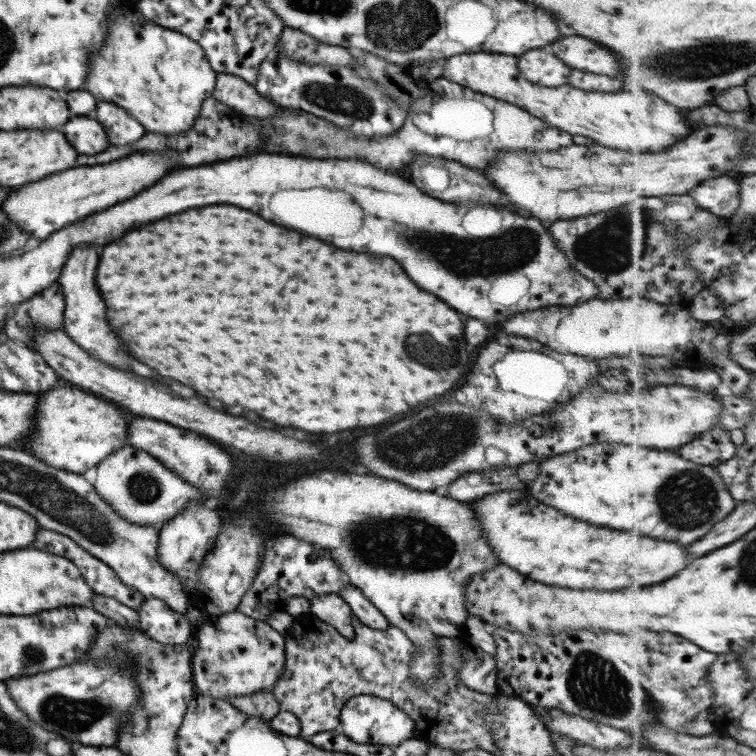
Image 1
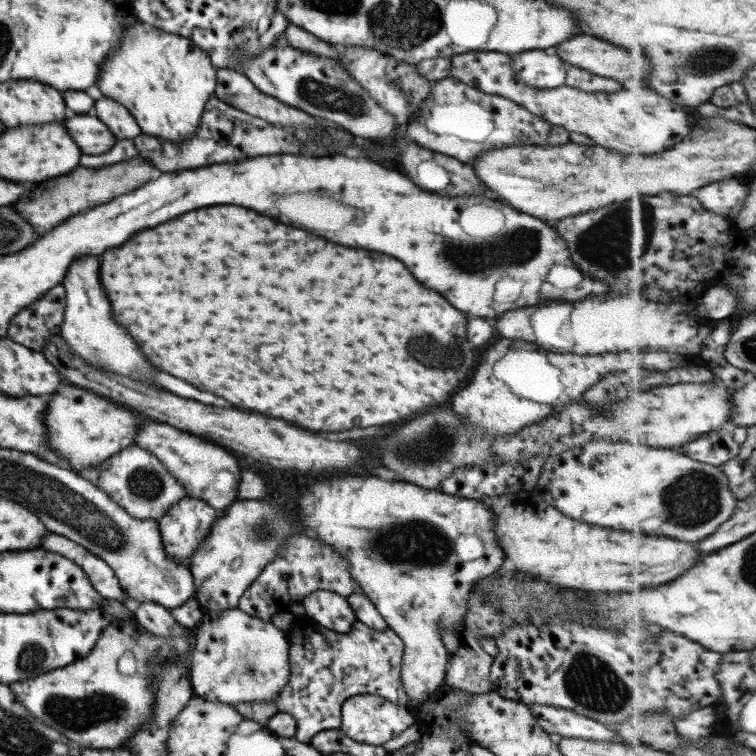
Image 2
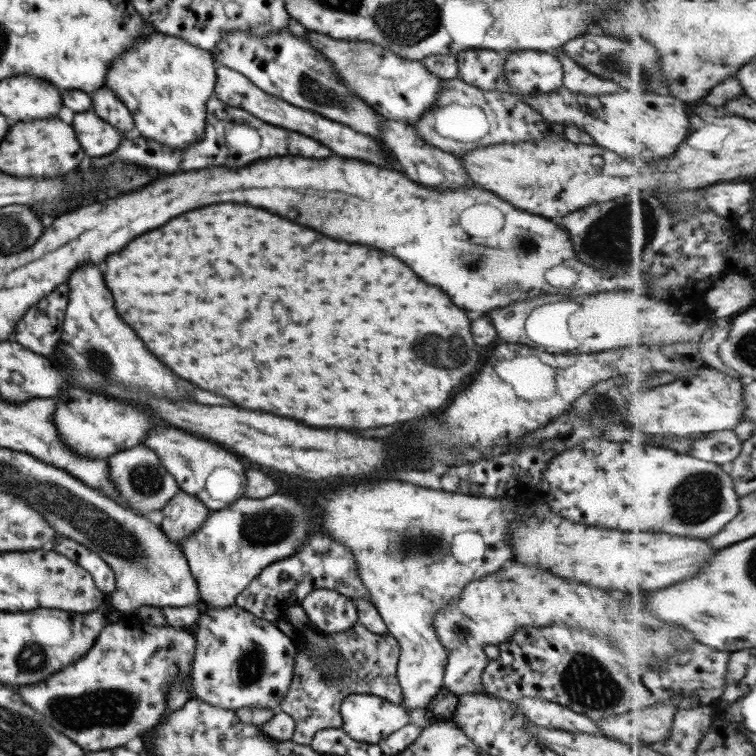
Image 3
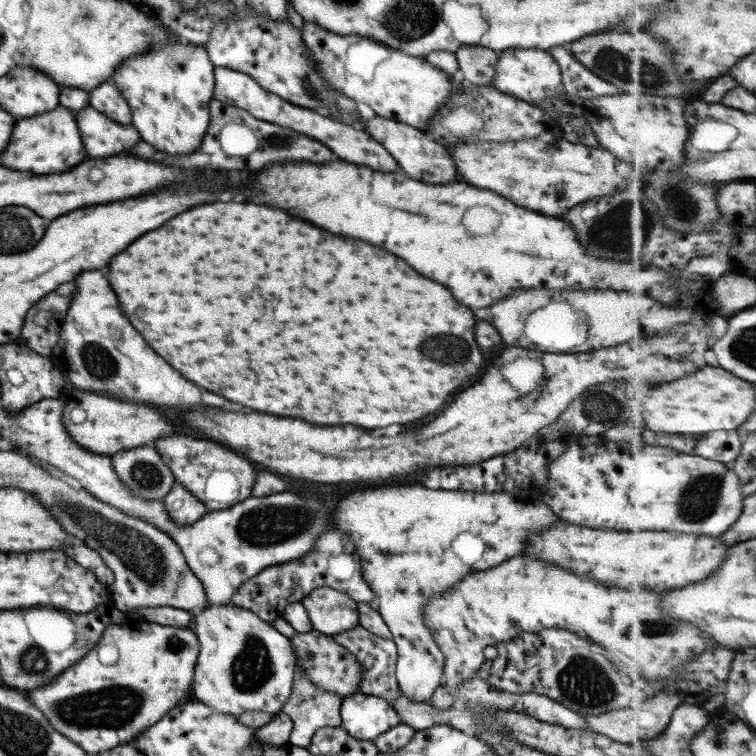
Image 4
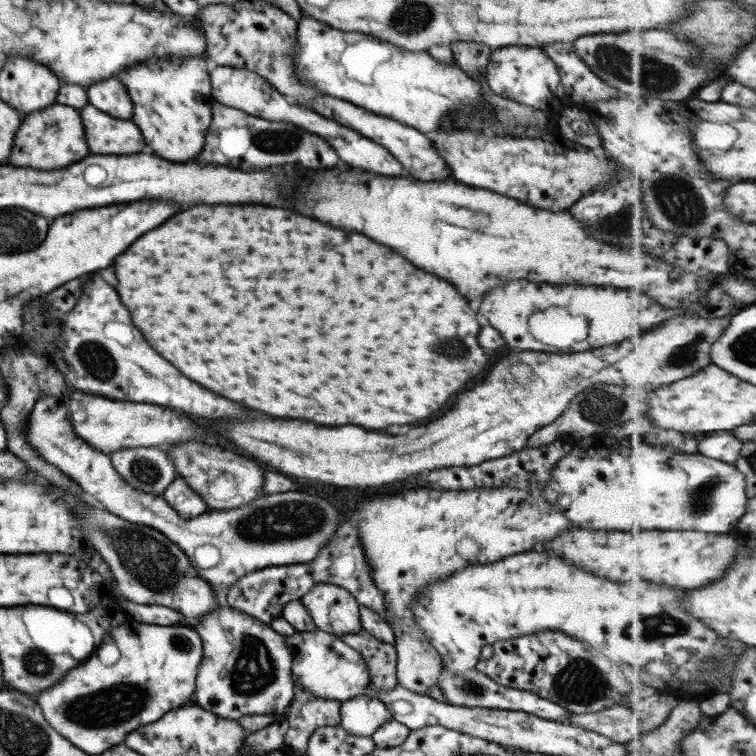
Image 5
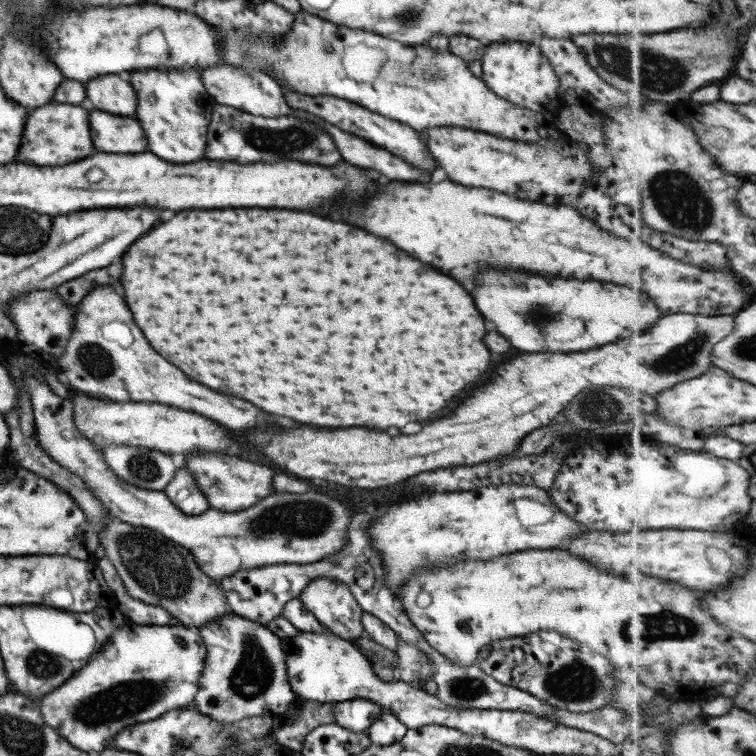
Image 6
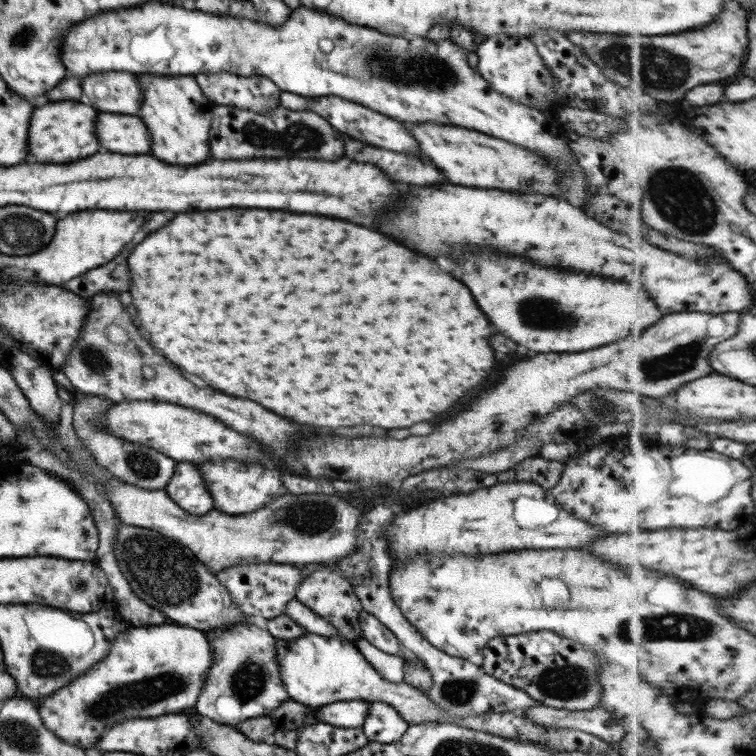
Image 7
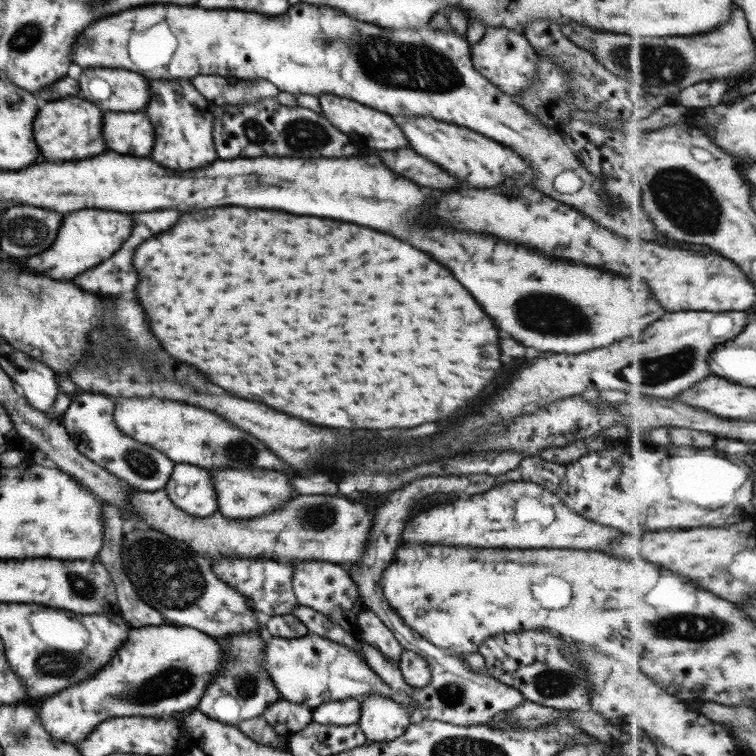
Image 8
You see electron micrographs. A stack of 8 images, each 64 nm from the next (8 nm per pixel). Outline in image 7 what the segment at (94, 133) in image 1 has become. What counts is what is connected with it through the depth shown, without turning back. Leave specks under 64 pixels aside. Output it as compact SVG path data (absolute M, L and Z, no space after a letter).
M99 112L95 118L95 136L101 148L119 154L147 153L148 132L137 116Z

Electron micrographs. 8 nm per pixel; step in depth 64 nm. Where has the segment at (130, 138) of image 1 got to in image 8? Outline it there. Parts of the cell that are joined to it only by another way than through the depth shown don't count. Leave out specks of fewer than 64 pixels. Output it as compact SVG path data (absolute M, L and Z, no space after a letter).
M89 68L87 72L81 70L78 79L79 95L89 102L97 102L99 110L111 112L137 112L147 106L150 97L147 78L143 75L119 68Z

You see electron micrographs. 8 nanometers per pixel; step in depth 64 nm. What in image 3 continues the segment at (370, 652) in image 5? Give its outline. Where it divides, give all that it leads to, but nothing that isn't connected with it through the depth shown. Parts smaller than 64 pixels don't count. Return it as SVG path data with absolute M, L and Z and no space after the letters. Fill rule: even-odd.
M355 621L346 631L330 633L320 631L309 622L298 628L290 639L296 647L291 682L277 706L277 711L288 714L294 720L294 731L290 738L292 743L308 745L318 730L340 728L340 704L347 695L373 695L394 705L402 704L402 692L396 679L399 647L398 642L388 632L378 635ZM304 640L314 651L297 649L297 646L304 646ZM315 657L335 657L335 661L339 661L339 672L335 680L326 679L315 666Z

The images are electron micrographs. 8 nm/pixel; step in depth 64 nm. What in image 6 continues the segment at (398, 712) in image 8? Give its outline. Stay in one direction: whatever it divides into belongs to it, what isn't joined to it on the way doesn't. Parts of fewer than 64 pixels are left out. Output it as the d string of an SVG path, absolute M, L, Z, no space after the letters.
M382 708L378 717L366 728L365 734L373 744L389 746L401 741L407 729L389 709Z

